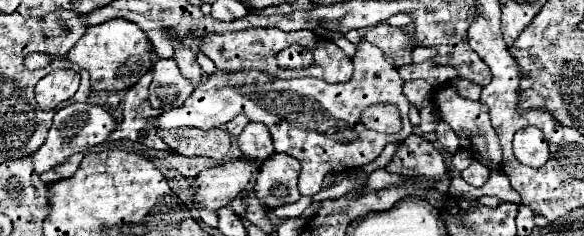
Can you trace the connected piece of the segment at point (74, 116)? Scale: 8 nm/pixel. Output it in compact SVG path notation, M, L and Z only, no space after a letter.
M71 104L63 110L59 110L55 114L53 126L49 130L49 136L45 140L45 144L31 156L33 164L35 164L35 172L47 172L59 164L65 164L69 156L77 154L77 152L85 152L95 144L101 144L109 138L109 134L115 130L115 118L103 108L103 106L93 106L93 104Z

